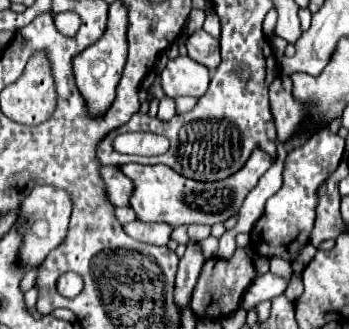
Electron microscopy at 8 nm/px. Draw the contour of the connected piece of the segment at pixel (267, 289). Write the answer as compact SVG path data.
M268 271L266 275L256 277L256 279L250 283L250 287L246 289L240 305L248 311L248 309L252 309L254 305L258 305L260 301L274 299L276 295L282 295L284 289L286 289L286 285L288 285L288 283L286 283L284 279L280 279L280 277L276 277L276 275L272 275L272 273Z

